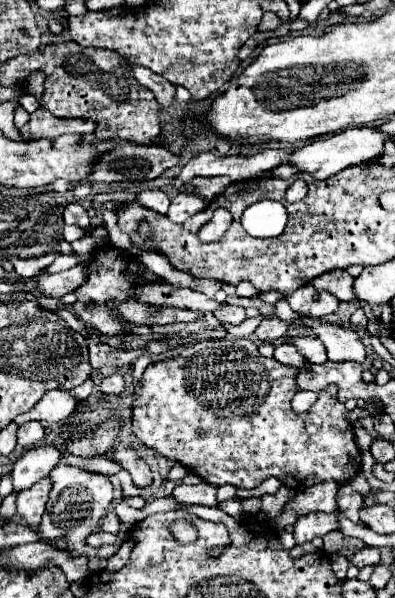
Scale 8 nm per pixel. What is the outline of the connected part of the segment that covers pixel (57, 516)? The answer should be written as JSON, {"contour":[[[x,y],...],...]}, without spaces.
{"contour":[[[59,463],[51,473],[49,479],[53,483],[47,509],[43,513],[41,525],[37,529],[37,535],[41,541],[47,541],[51,545],[57,545],[59,549],[65,549],[71,555],[83,555],[83,557],[111,557],[118,551],[118,545],[104,545],[95,549],[85,543],[87,535],[91,535],[91,529],[95,529],[101,521],[101,517],[107,515],[109,503],[113,499],[113,485],[105,475],[97,475],[91,471],[83,471],[77,467],[69,467],[65,463]]]}

